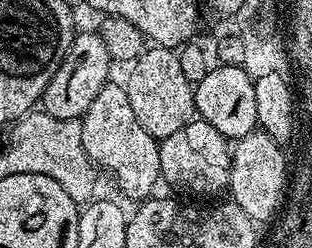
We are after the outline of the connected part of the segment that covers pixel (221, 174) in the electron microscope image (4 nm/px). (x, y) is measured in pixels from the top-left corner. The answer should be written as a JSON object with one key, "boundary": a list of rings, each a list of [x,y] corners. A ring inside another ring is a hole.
{"boundary":[[[202,118],[189,121],[187,125],[160,140],[159,165],[162,182],[185,193],[197,197],[211,197],[221,194],[228,188],[230,161],[232,159],[230,142],[214,126]]]}

